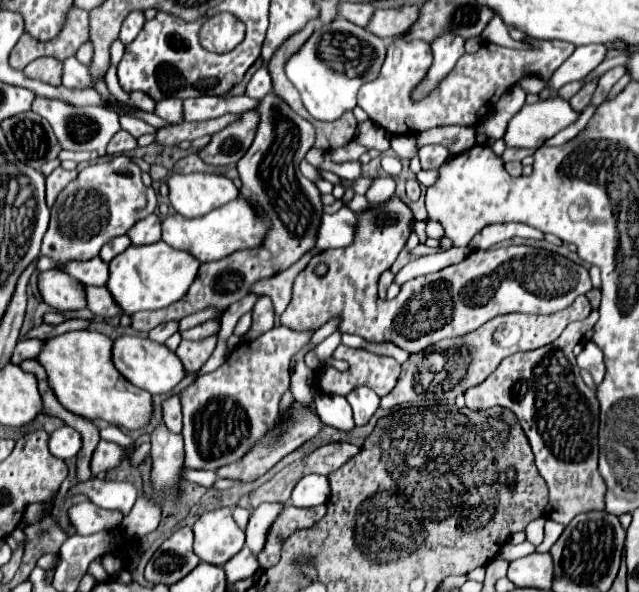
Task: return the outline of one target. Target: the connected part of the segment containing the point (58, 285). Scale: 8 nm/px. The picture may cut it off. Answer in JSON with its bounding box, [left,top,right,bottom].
[38,269,86,311]

